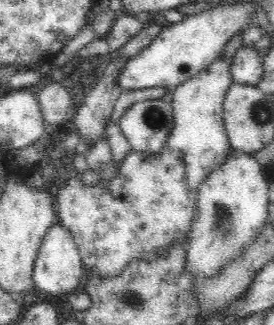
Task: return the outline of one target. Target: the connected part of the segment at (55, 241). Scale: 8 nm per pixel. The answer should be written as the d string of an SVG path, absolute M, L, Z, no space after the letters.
M59 222L53 225L45 234L34 262L32 270L33 287L41 292L53 295L79 291L82 288L86 272L79 249L75 245L72 235Z

